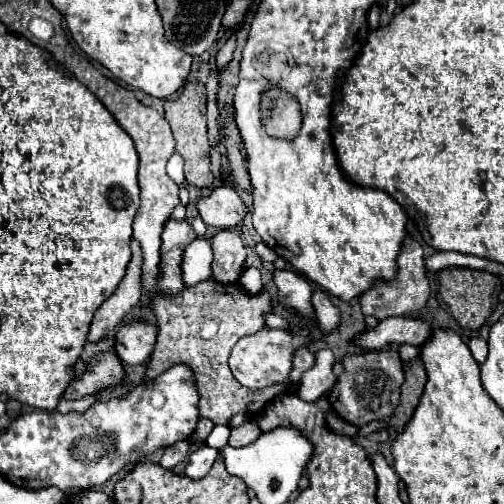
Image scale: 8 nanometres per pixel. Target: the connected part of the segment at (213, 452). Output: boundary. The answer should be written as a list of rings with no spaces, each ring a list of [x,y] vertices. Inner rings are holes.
[[[206,444],[200,446],[200,448],[196,448],[196,450],[190,454],[190,460],[188,460],[188,464],[186,464],[184,474],[186,474],[188,478],[194,478],[194,480],[204,478],[204,476],[210,472],[216,456],[218,456],[218,450],[216,450],[216,448],[210,448],[210,446],[206,446]]]

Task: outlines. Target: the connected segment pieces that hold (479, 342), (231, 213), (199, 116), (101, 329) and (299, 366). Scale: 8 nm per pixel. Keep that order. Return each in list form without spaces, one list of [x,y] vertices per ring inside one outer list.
[[[472,338],[468,342],[468,348],[470,348],[470,352],[472,352],[472,356],[474,356],[474,360],[478,364],[482,364],[486,360],[486,356],[488,356],[488,344],[486,344],[484,338]]]
[[[226,184],[212,190],[208,200],[200,200],[196,208],[208,226],[216,226],[220,230],[230,230],[238,226],[248,212],[236,190]]]
[[[186,82],[182,96],[178,100],[166,100],[164,104],[166,120],[172,128],[176,140],[176,152],[184,158],[184,172],[186,182],[196,188],[208,188],[214,182],[210,172],[210,144],[206,136],[206,88],[200,82]]]
[[[132,240],[132,260],[126,268],[126,274],[114,294],[96,310],[88,340],[98,342],[106,334],[110,334],[124,316],[140,302],[142,292],[142,250],[136,240]]]
[[[302,348],[302,350],[298,350],[296,354],[294,354],[294,370],[290,372],[290,376],[292,376],[292,380],[300,380],[300,376],[306,372],[306,370],[310,370],[314,366],[314,354],[310,352],[310,350],[306,350],[306,348]]]

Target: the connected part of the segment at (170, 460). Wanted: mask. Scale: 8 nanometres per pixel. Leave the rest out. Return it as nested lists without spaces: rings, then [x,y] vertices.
[[[182,440],[178,444],[172,444],[164,450],[162,458],[160,458],[160,466],[166,470],[172,470],[176,464],[180,464],[182,460],[186,460],[186,456],[190,454],[190,444],[188,440]]]

